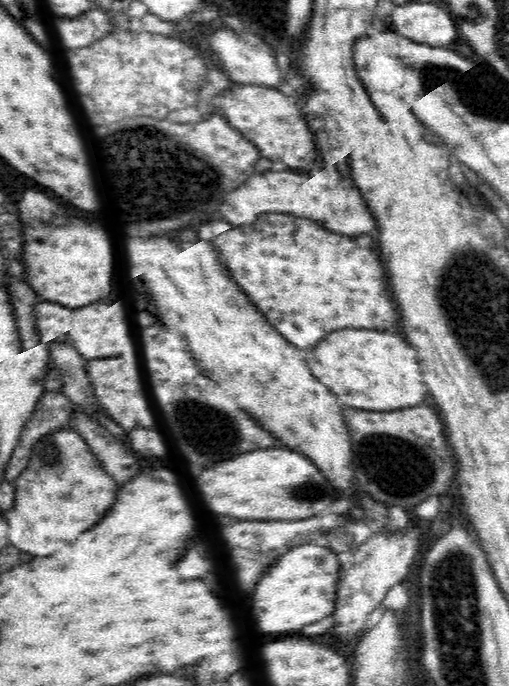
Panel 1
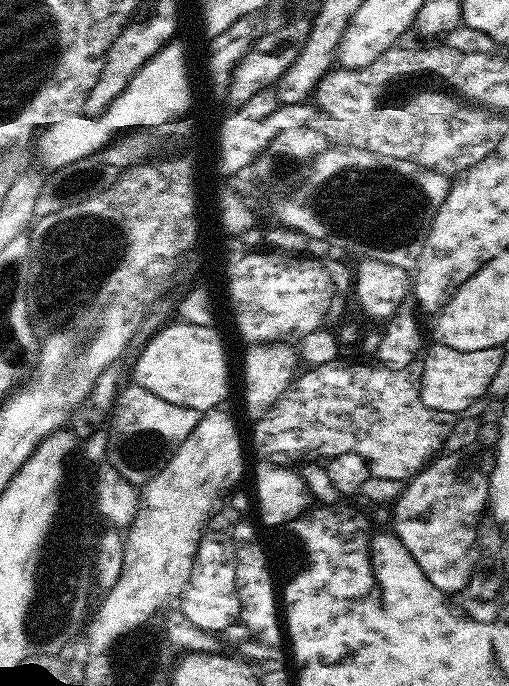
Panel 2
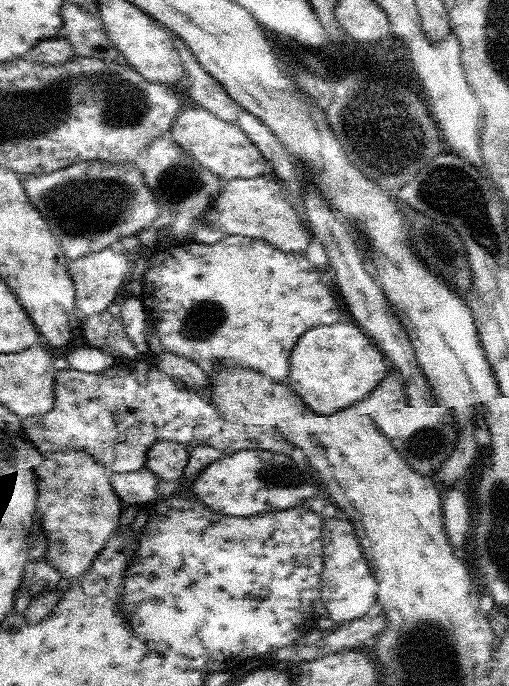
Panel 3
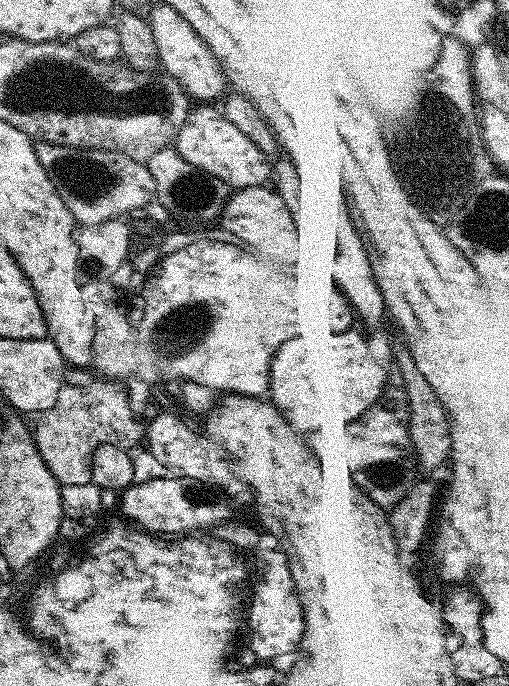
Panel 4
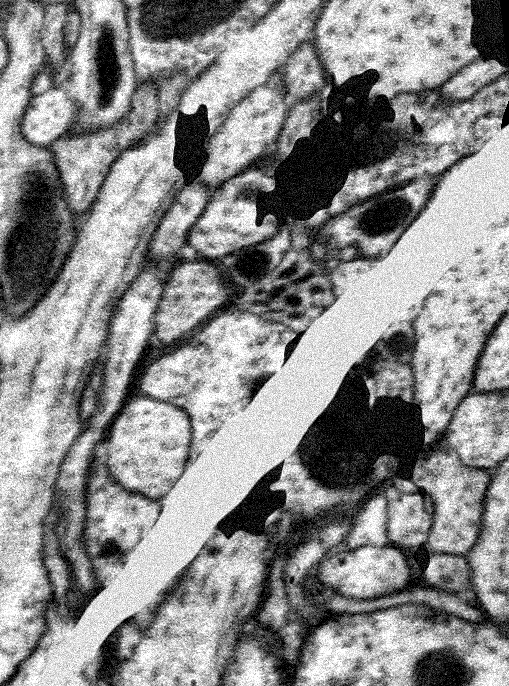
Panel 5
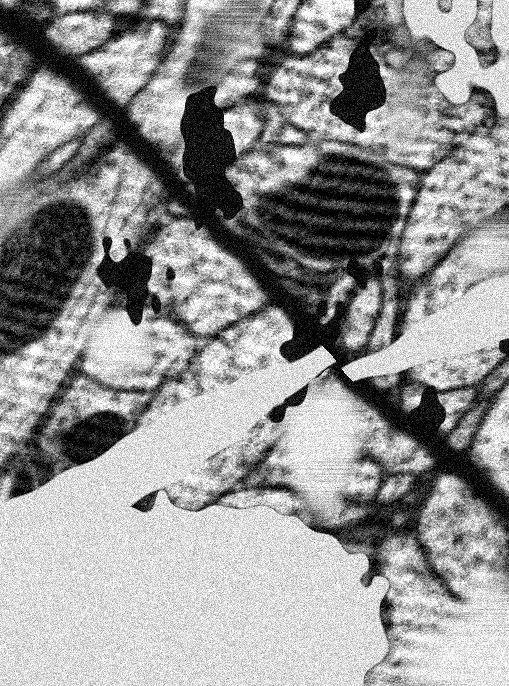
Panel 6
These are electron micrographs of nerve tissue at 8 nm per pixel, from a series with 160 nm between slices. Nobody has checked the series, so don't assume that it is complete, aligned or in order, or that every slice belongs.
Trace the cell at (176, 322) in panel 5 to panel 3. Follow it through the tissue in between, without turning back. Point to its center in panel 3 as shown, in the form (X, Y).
(255, 208)

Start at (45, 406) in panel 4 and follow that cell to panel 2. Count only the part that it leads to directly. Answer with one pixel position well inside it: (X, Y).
(452, 382)

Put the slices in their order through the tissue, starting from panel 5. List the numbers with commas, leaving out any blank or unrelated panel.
5, 4, 3, 2, 6, 1

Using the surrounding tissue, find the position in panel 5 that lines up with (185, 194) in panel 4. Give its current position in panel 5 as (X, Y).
(264, 251)

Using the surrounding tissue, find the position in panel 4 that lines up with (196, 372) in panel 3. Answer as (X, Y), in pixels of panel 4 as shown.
(177, 362)

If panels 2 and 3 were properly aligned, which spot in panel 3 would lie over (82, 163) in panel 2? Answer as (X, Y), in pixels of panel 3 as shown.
(438, 155)

